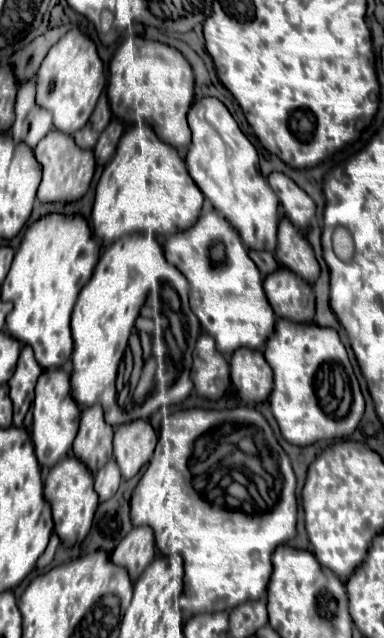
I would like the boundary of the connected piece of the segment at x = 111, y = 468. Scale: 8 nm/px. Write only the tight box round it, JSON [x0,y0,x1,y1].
[94,460,122,502]

